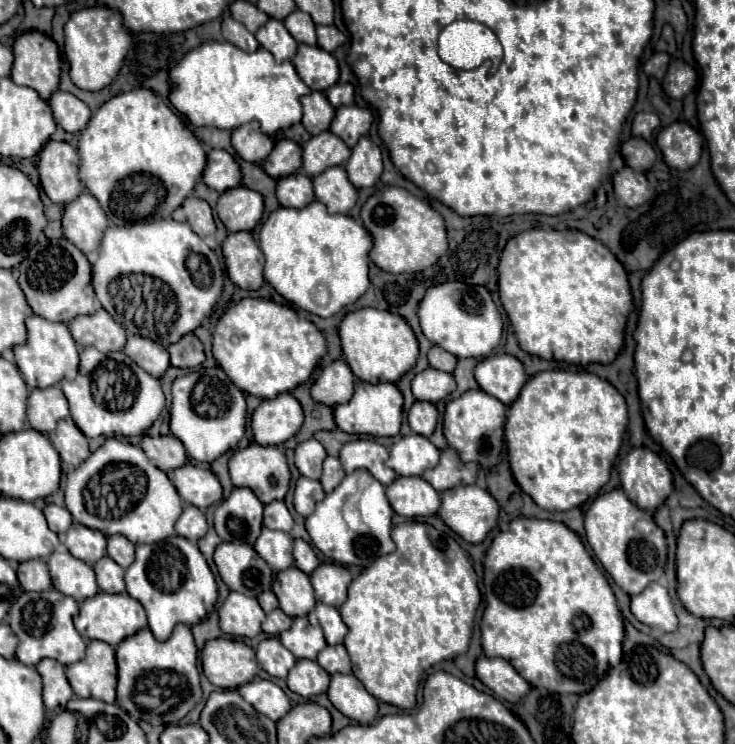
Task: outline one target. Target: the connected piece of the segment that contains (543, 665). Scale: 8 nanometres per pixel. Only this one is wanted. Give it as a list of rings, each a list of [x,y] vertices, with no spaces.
[[[514,518],[506,530],[496,534],[484,558],[484,600],[482,648],[484,654],[506,658],[530,686],[560,694],[584,694],[604,674],[620,664],[624,622],[616,596],[600,572],[580,536],[562,522],[538,518]]]

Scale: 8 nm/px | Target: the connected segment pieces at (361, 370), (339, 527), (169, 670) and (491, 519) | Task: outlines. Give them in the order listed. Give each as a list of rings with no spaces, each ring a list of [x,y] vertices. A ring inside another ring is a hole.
[[[354,310],[344,316],[338,328],[342,340],[344,360],[352,368],[352,372],[370,384],[378,382],[396,382],[404,372],[408,372],[418,360],[418,342],[412,334],[412,328],[400,314],[392,314],[388,310]]]
[[[354,470],[352,474],[348,474],[338,486],[336,490],[332,490],[332,494],[326,494],[326,498],[316,506],[316,512],[312,516],[306,518],[306,530],[314,542],[314,546],[332,562],[348,566],[348,564],[356,564],[356,566],[364,566],[368,568],[376,558],[390,554],[394,548],[394,542],[390,538],[390,528],[392,528],[392,506],[386,498],[386,488],[376,482],[376,478],[372,478],[372,474],[368,474],[368,470]]]
[[[178,624],[166,642],[158,642],[154,634],[144,628],[132,638],[116,646],[118,662],[118,700],[122,708],[134,718],[156,726],[166,726],[182,720],[202,698],[198,674],[198,648],[188,626]]]
[[[456,486],[442,492],[438,516],[466,542],[478,544],[496,526],[498,502],[478,486]]]

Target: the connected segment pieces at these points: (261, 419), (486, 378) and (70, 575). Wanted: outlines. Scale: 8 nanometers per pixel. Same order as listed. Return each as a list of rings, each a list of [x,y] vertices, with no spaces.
[[[278,394],[272,400],[262,400],[252,414],[254,440],[262,446],[280,446],[294,436],[304,422],[300,402],[290,394]]]
[[[496,354],[480,360],[474,376],[484,392],[498,398],[506,406],[518,398],[518,392],[528,378],[522,362],[510,354]]]
[[[54,552],[48,558],[52,584],[64,596],[72,596],[78,604],[92,594],[98,594],[98,584],[92,566],[74,558],[70,552]]]

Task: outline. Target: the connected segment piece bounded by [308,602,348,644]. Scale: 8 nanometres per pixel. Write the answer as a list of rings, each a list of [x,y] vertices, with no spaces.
[[[318,602],[314,606],[314,610],[308,614],[308,622],[312,622],[312,626],[320,626],[324,630],[324,638],[328,644],[342,642],[348,632],[348,626],[340,618],[338,608],[324,606],[322,602]]]

